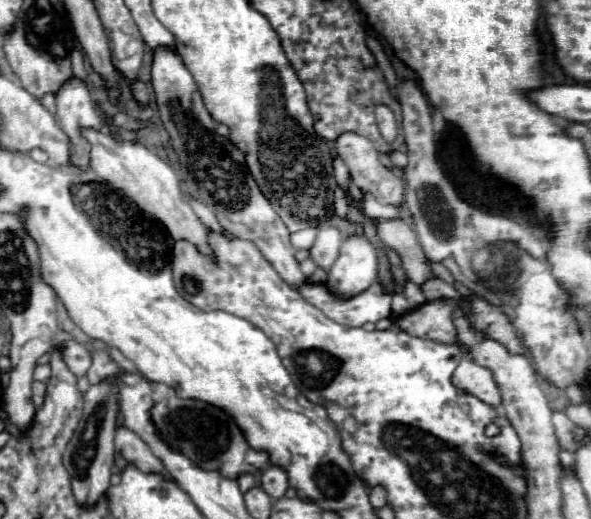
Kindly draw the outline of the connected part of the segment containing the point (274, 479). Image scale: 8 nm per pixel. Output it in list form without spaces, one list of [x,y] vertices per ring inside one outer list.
[[[271,464],[263,472],[261,486],[273,500],[279,500],[281,496],[285,496],[285,490],[289,488],[289,476],[281,466],[273,466]]]

